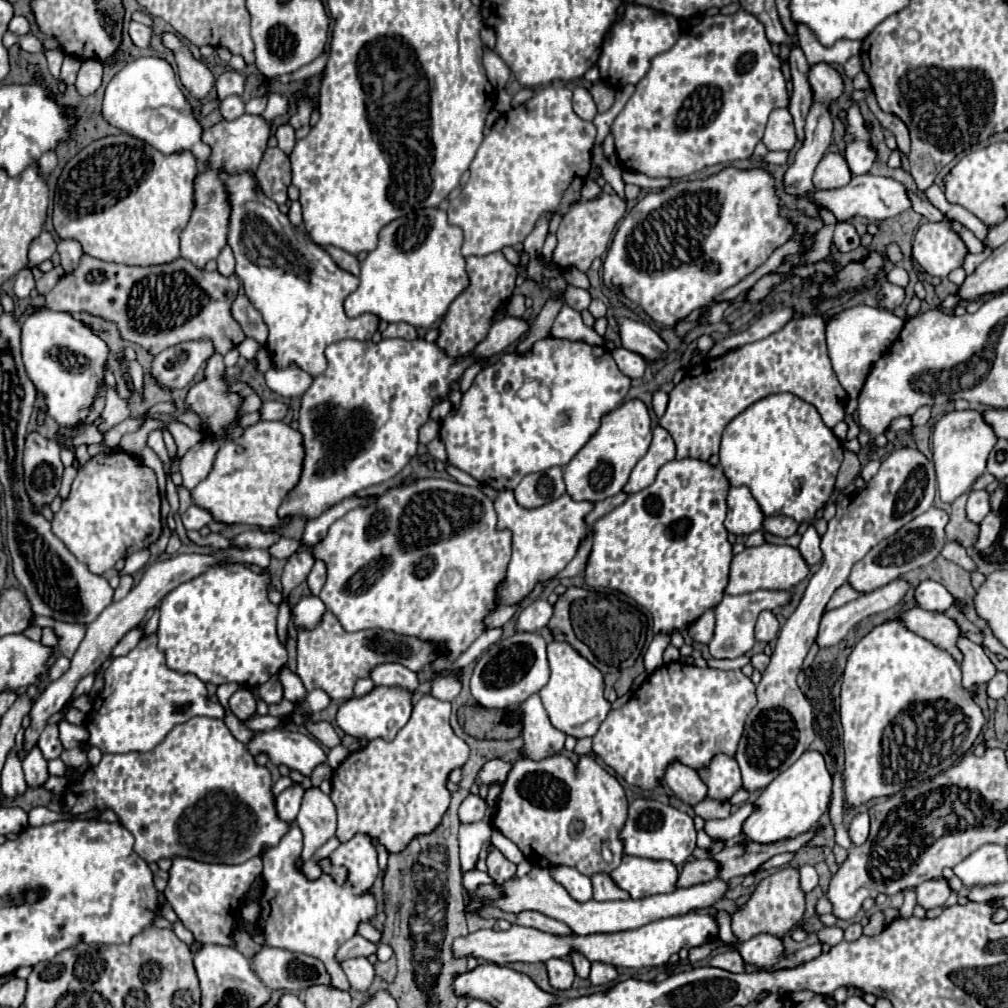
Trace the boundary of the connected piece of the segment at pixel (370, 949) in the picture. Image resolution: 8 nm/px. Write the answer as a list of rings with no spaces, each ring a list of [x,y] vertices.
[[[355,935],[353,939],[349,939],[347,943],[343,943],[343,945],[337,949],[335,959],[337,959],[339,963],[343,963],[343,961],[353,959],[353,957],[369,957],[369,955],[375,953],[375,951],[377,951],[377,945],[375,945],[375,943],[363,939],[361,935]]]

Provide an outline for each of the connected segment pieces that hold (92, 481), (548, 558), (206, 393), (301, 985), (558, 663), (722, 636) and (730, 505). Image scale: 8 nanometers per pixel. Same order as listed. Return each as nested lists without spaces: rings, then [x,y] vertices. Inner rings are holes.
[[[103,453],[93,457],[81,471],[77,471],[69,497],[63,501],[61,511],[53,517],[53,533],[81,563],[89,565],[89,571],[101,575],[113,569],[117,561],[149,547],[161,535],[161,497],[155,473],[127,453]]]
[[[507,489],[507,491],[499,491],[497,499],[493,501],[493,507],[497,511],[497,529],[509,529],[513,533],[513,537],[511,537],[511,549],[513,549],[511,561],[509,561],[505,579],[495,589],[495,603],[497,605],[517,605],[519,601],[523,601],[535,589],[535,585],[553,579],[575,557],[579,541],[585,537],[585,515],[593,509],[593,503],[573,501],[565,493],[559,499],[555,499],[553,503],[547,503],[547,505],[537,507],[537,509],[525,509],[521,505],[517,505],[517,501],[513,497],[513,491]]]
[[[213,353],[209,359],[207,359],[207,369],[205,369],[205,379],[197,385],[193,385],[189,389],[189,395],[187,395],[187,405],[191,411],[199,413],[205,423],[207,423],[207,431],[211,435],[223,435],[227,433],[229,439],[235,439],[237,435],[241,435],[241,427],[239,427],[239,421],[237,421],[237,411],[243,403],[243,399],[237,395],[237,393],[227,393],[227,385],[223,383],[223,371],[225,371],[225,365],[223,365],[223,357],[219,353]]]
[[[261,949],[253,959],[253,969],[271,991],[299,993],[313,985],[329,985],[331,975],[325,965],[309,955],[281,949]]]
[[[551,641],[547,645],[547,661],[551,669],[549,683],[539,691],[545,711],[551,723],[567,735],[577,739],[593,737],[597,727],[605,721],[609,713],[609,703],[603,697],[603,675],[585,657],[581,657],[567,641]]]
[[[753,591],[745,595],[725,595],[723,601],[715,607],[715,633],[709,641],[709,653],[713,659],[737,659],[751,651],[755,645],[753,625],[761,611],[773,611],[775,607],[781,607],[789,603],[791,593],[789,591]]]
[[[729,487],[725,529],[735,535],[751,535],[761,529],[763,513],[747,487]]]

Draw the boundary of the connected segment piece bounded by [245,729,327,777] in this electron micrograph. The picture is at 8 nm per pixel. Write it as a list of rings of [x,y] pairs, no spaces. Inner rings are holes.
[[[289,729],[257,733],[245,747],[253,757],[257,757],[259,753],[267,753],[271,763],[301,771],[307,777],[311,777],[311,771],[319,763],[327,761],[327,755],[317,741]]]

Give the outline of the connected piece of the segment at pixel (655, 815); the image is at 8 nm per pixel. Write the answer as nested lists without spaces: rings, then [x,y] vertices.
[[[635,799],[629,803],[629,815],[619,833],[619,839],[623,841],[625,855],[653,861],[671,861],[679,867],[691,857],[695,849],[695,833],[697,831],[693,827],[693,819],[687,813],[653,799]]]

